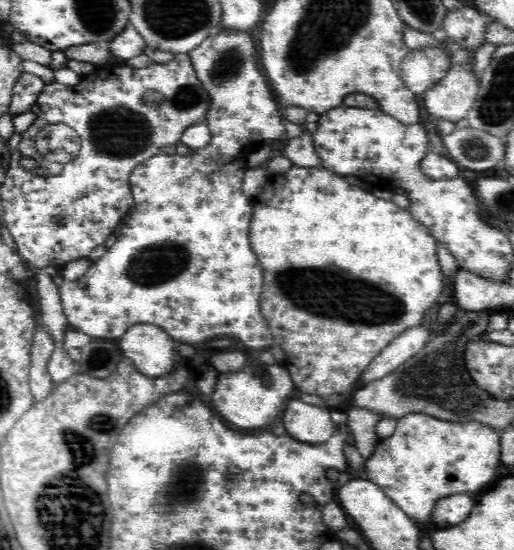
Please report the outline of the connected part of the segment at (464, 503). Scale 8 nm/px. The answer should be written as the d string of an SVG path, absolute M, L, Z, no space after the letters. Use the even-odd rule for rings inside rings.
M468 493L442 498L435 504L429 520L436 524L458 524L460 520L466 520L474 503Z

